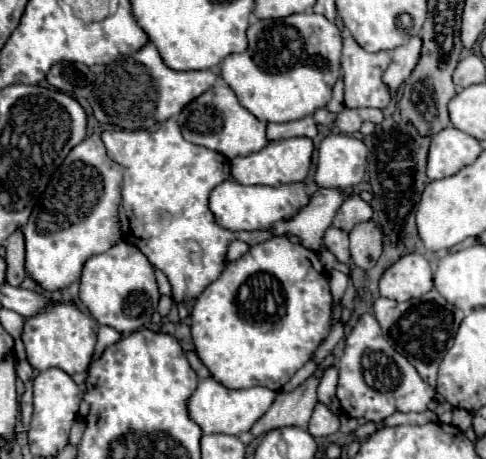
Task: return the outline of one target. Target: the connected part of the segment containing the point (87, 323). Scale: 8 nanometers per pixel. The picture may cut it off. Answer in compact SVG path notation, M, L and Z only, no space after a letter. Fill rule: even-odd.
M52 304L46 308L46 312L36 314L26 320L24 324L24 346L28 362L36 370L48 370L48 368L62 368L66 374L84 372L90 364L94 346L96 346L96 330L98 324L94 318L80 312L74 304Z

